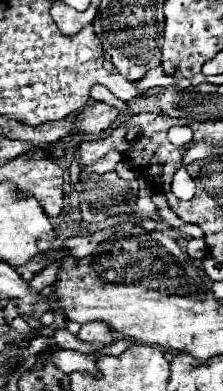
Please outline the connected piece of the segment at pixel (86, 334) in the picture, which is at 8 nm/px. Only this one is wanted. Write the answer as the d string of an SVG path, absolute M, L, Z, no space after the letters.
M92 321L92 323L82 325L82 329L78 333L78 339L86 341L86 343L102 343L104 347L108 347L108 345L114 343L114 333L108 325Z

